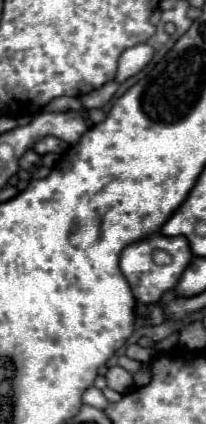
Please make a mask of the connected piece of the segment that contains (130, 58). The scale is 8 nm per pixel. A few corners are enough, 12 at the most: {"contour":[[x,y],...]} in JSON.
{"contour":[[147,42],[119,58],[115,82],[125,82],[147,66],[155,52]]}

